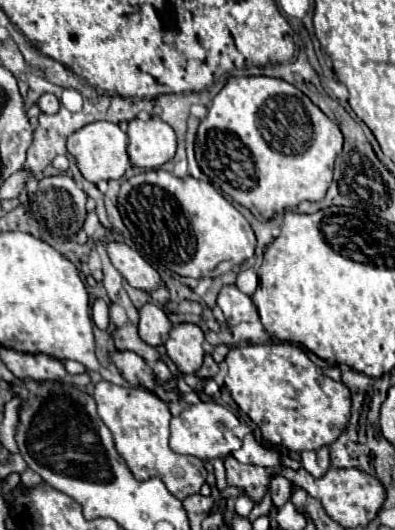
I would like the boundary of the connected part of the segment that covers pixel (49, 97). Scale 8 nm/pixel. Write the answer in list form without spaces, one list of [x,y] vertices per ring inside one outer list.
[[[42,94],[36,104],[38,104],[38,108],[40,108],[44,114],[56,114],[58,108],[60,108],[60,102],[58,102],[58,98],[56,98],[54,94]]]

